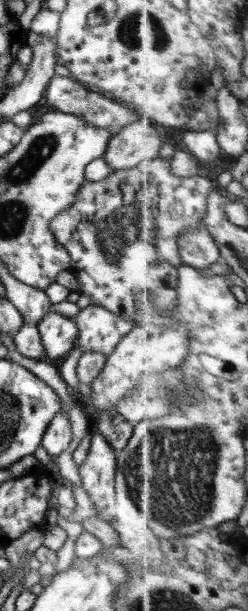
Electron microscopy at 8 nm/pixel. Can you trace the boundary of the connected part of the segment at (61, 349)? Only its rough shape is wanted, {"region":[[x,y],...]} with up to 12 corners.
{"region":[[53,310],[36,323],[52,361],[76,347],[76,320]]}

